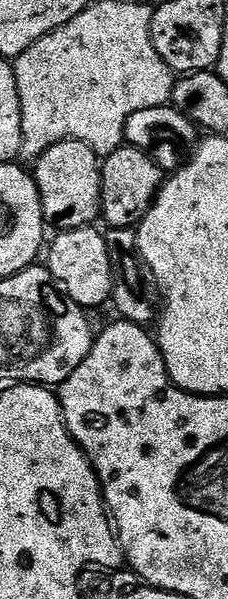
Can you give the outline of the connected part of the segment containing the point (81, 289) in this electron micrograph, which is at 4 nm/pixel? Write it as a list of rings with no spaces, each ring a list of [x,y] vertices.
[[[88,226],[85,228],[64,228],[58,233],[59,237],[57,237],[52,244],[50,241],[49,247],[45,252],[45,266],[50,270],[51,277],[55,279],[56,284],[63,289],[67,297],[73,302],[77,302],[84,310],[99,308],[106,300],[108,303],[108,301],[112,299],[115,291],[115,279],[113,278],[113,270],[109,262],[107,237],[102,231],[99,233],[97,229],[98,227],[95,226]]]

